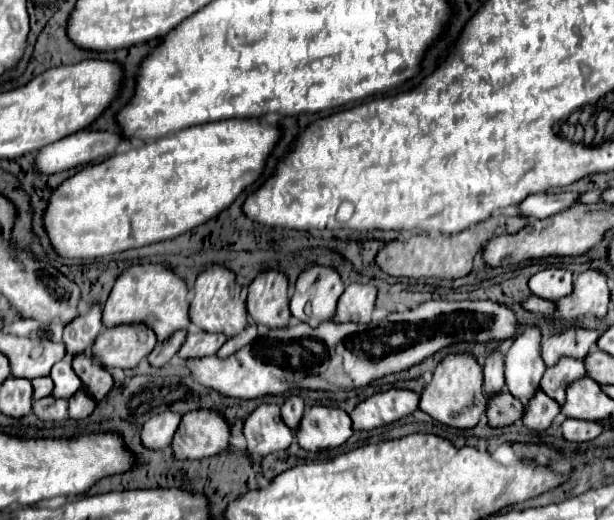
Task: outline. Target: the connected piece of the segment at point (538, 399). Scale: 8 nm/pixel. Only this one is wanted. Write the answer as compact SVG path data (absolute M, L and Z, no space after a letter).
M538 391L532 401L526 405L526 413L522 417L524 425L534 431L544 431L550 427L554 417L560 413L560 405L544 395L544 391Z

